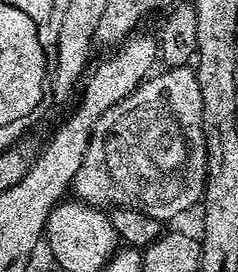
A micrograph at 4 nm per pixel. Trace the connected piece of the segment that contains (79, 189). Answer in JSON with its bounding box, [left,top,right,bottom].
[74,66,206,222]

